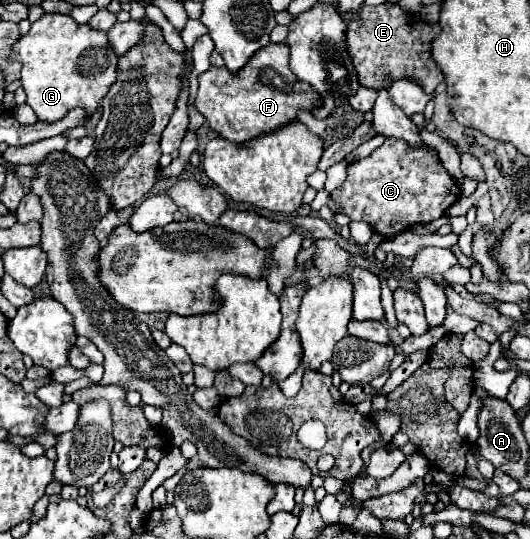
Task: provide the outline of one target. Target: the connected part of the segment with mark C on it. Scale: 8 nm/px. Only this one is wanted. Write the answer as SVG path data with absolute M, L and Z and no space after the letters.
M387 138L371 156L347 166L345 184L331 194L331 198L341 204L343 214L351 220L371 224L371 228L385 238L401 234L413 224L427 224L441 218L459 196L459 184L447 174L431 150L415 148L395 138Z

